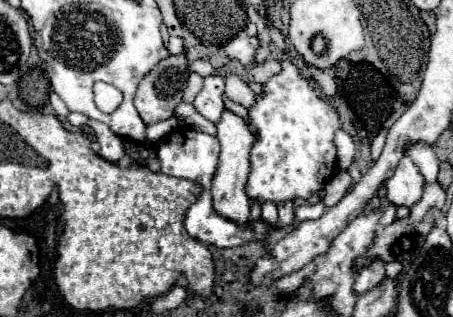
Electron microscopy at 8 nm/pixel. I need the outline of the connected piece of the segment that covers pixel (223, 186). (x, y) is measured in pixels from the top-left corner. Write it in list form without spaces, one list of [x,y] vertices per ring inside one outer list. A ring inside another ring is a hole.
[[[224,109],[220,121],[218,121],[218,141],[222,145],[220,151],[220,165],[218,173],[212,183],[212,197],[214,197],[214,209],[216,213],[232,219],[232,221],[248,221],[250,219],[250,199],[246,195],[246,183],[248,183],[248,171],[250,171],[250,149],[254,143],[254,135],[246,121],[232,113],[230,109]]]

